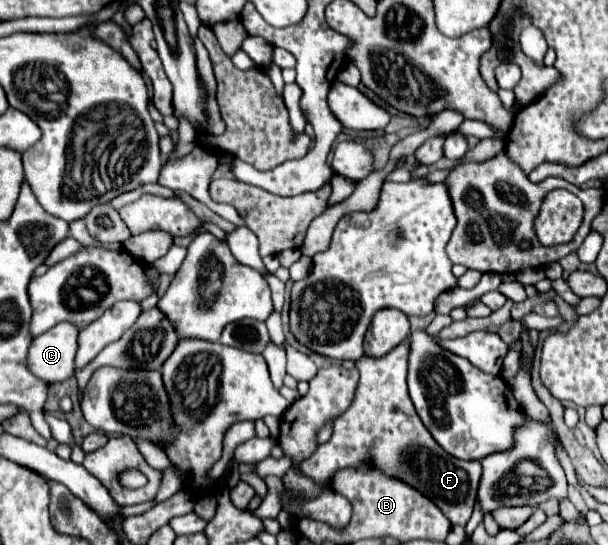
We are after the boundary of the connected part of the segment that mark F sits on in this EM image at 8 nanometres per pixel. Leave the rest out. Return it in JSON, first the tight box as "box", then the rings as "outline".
{"box":[283,337,481,529],"outline":[[[407,337],[393,351],[383,357],[361,357],[355,365],[359,369],[359,385],[355,391],[355,399],[349,409],[339,415],[333,423],[333,435],[327,443],[319,445],[315,453],[299,463],[299,471],[313,479],[323,491],[313,501],[297,501],[289,489],[283,493],[283,511],[293,517],[307,517],[315,521],[323,521],[335,529],[341,529],[351,519],[351,503],[347,497],[335,493],[331,489],[331,477],[349,467],[359,467],[363,463],[375,463],[387,477],[395,477],[419,493],[427,495],[451,521],[451,525],[461,525],[469,521],[475,507],[475,491],[479,487],[481,463],[463,463],[461,459],[451,459],[433,439],[431,433],[423,427],[419,415],[407,393],[407,357],[409,357]]]}

